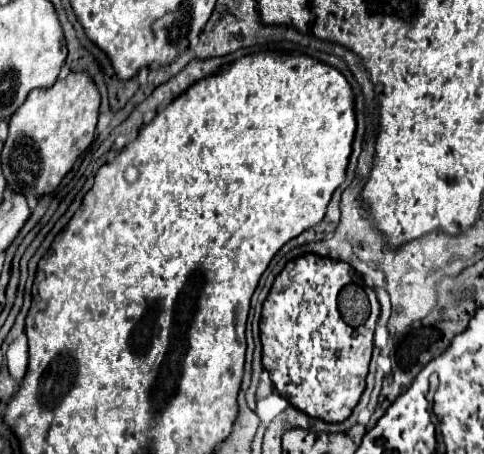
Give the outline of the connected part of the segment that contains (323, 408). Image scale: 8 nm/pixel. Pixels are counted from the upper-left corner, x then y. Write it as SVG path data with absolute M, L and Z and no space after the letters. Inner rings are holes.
M303 254L285 264L281 274L275 278L273 288L263 302L261 316L261 342L263 342L263 366L271 374L277 392L295 408L303 410L313 418L325 422L343 422L351 410L357 406L363 390L367 368L373 352L373 332L377 324L377 314L357 328L351 328L339 314L337 294L343 284L357 280L357 272L341 260L331 260L319 254Z

